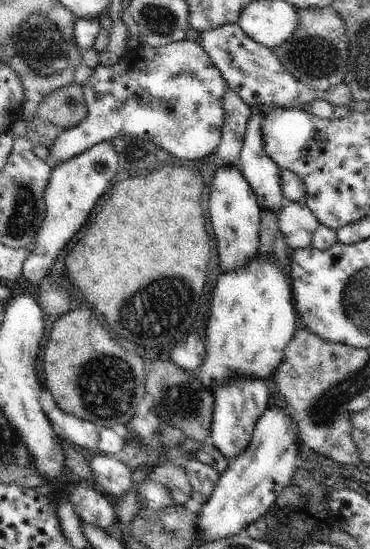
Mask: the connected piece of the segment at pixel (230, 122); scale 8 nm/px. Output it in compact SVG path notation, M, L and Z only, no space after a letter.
M226 88L224 100L222 100L224 108L224 121L221 129L221 142L216 148L223 166L239 165L239 155L246 136L246 126L248 118L250 118L250 106L246 102L242 102L242 98Z

